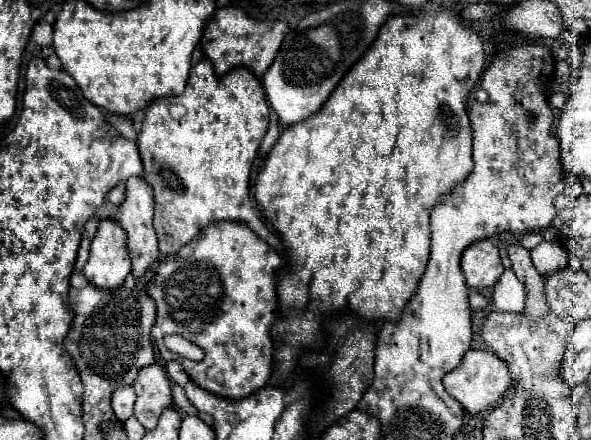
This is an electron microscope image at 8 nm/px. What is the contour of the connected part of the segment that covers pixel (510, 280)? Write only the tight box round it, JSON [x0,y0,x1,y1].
[492,268,526,312]

